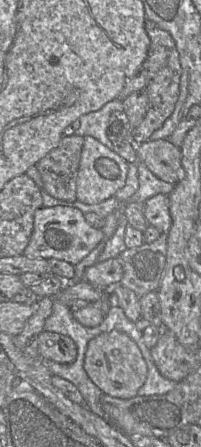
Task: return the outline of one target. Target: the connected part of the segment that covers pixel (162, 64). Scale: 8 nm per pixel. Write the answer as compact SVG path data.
M148 19L145 21L145 29L150 38L150 47L142 68L147 72L146 91L149 103L146 116L133 131L133 140L136 144L148 141L150 136L172 115L179 98L182 74L179 53L172 36Z

